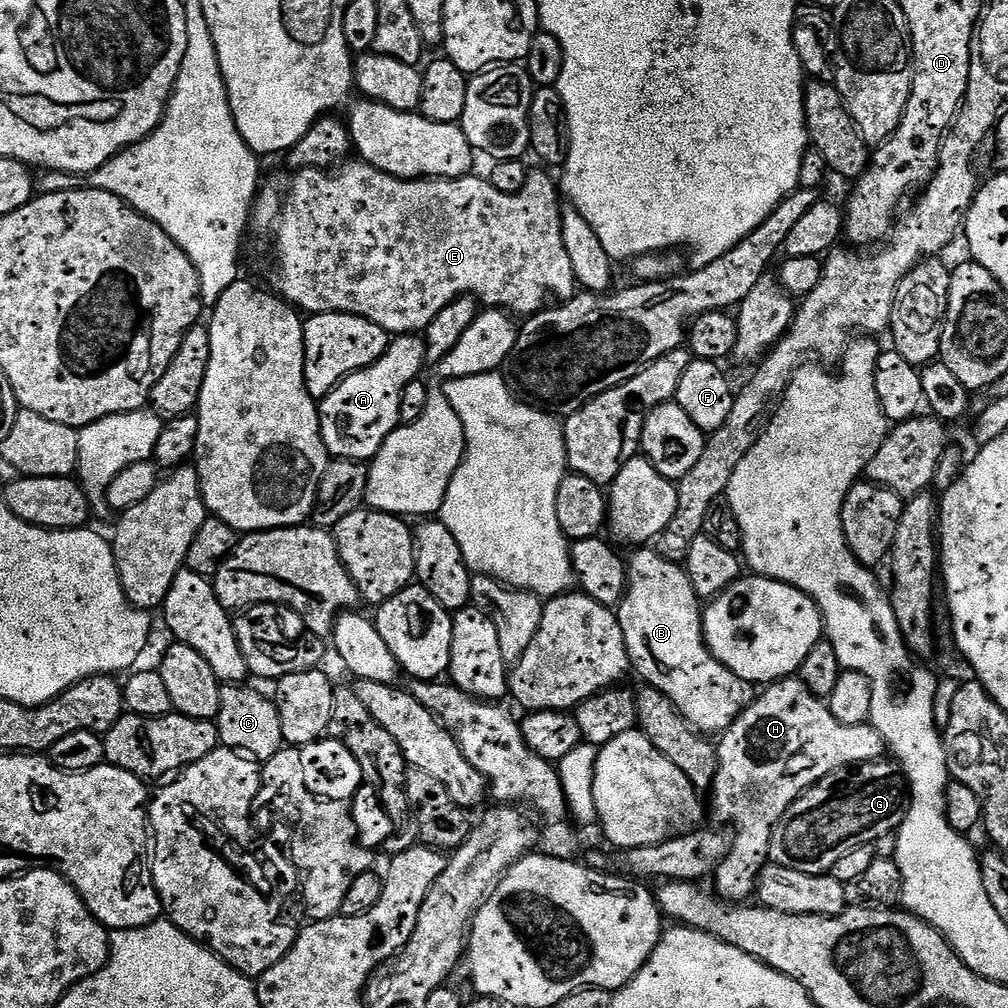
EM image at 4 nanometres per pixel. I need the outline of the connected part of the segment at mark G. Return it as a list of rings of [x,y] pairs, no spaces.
[[[891,759],[839,768],[804,791],[786,810],[770,842],[771,863],[811,876],[831,873],[834,862],[850,854],[850,850],[896,832],[908,813],[909,799],[906,777],[899,763]]]

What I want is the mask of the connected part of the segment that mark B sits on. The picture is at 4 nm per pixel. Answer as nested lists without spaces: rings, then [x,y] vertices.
[[[640,546],[635,549],[636,552],[631,557],[627,557],[626,563],[628,566],[628,590],[624,593],[623,600],[618,605],[618,615],[620,618],[620,625],[622,626],[622,634],[626,638],[626,650],[628,651],[628,659],[634,672],[644,679],[645,685],[651,686],[659,690],[666,698],[670,698],[670,702],[674,702],[674,706],[679,710],[688,723],[693,728],[705,733],[715,734],[723,733],[724,729],[729,728],[730,725],[736,720],[737,716],[748,707],[750,703],[750,685],[747,684],[742,678],[738,678],[738,674],[734,674],[726,666],[722,666],[722,662],[718,662],[718,658],[714,658],[714,654],[708,649],[708,643],[704,641],[704,618],[702,615],[702,601],[696,595],[694,586],[690,582],[687,571],[677,561],[668,560],[662,555],[659,550],[652,546]]]

